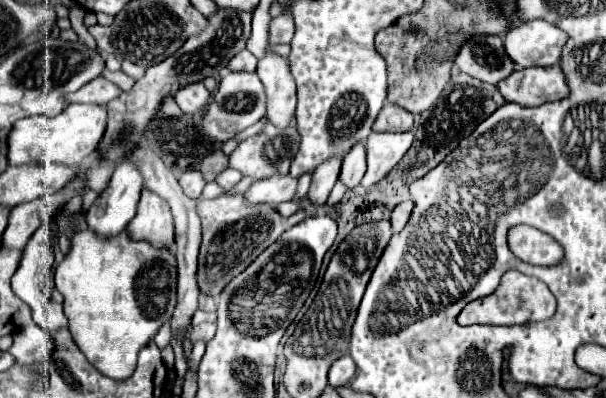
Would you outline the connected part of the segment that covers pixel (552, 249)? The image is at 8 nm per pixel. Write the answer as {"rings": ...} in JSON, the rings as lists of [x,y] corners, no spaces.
{"rings":[[[515,226],[509,232],[509,246],[517,258],[529,264],[551,266],[563,258],[563,248],[551,236],[531,226]]]}

